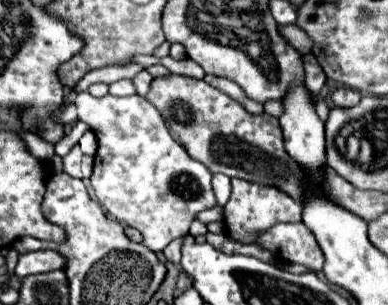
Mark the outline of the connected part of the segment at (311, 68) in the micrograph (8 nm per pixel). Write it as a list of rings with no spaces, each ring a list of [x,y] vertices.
[[[304,54],[302,56],[302,62],[304,62],[304,80],[306,80],[306,86],[310,88],[310,92],[314,94],[314,100],[318,102],[320,100],[320,90],[326,82],[326,76],[322,74],[322,68],[318,66],[316,58],[312,54]]]

